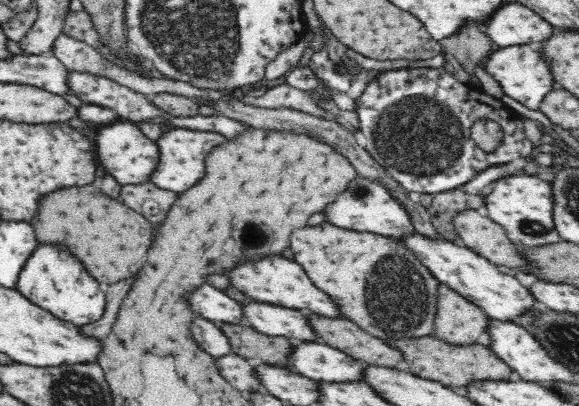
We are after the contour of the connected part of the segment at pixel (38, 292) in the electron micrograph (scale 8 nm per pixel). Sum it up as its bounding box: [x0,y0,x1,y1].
[16,244,106,326]

